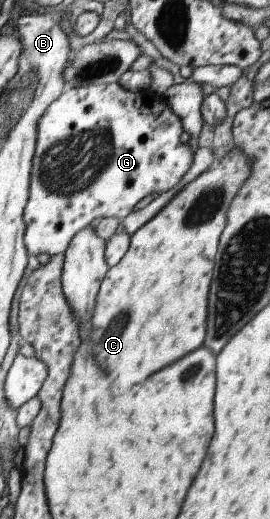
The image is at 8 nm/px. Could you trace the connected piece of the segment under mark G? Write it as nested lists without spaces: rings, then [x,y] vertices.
[[[117,82],[105,83],[105,85],[89,84],[86,87],[65,86],[61,95],[55,101],[49,103],[49,107],[47,107],[45,113],[39,117],[37,122],[37,139],[35,139],[35,153],[33,153],[33,159],[31,160],[28,198],[22,215],[25,225],[23,245],[25,245],[28,255],[36,256],[39,253],[45,253],[45,255],[53,256],[63,254],[71,241],[71,237],[79,229],[83,229],[85,225],[90,225],[89,222],[93,221],[93,219],[115,217],[120,221],[133,211],[133,207],[139,199],[147,197],[147,195],[157,196],[167,191],[167,189],[175,187],[175,183],[179,183],[179,179],[189,169],[194,153],[194,151],[189,149],[189,145],[181,143],[181,133],[183,133],[183,128],[179,118],[171,113],[171,109],[169,109],[162,96],[158,96],[150,89],[138,91],[137,93],[130,92],[119,87]]]

